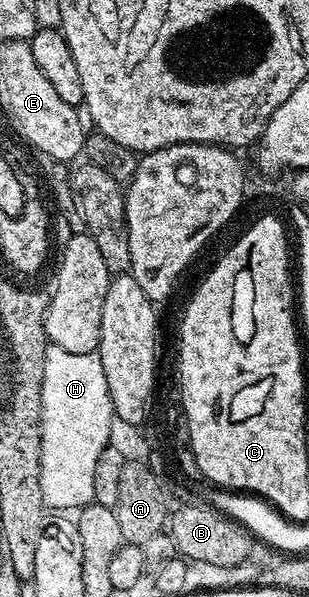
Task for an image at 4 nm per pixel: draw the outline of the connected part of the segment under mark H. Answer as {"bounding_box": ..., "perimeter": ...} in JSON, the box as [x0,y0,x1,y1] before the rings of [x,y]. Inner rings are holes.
{"bounding_box":[39,345,115,511],"perimeter":[[[56,345],[50,346],[55,352],[55,367],[43,368],[43,382],[39,385],[41,409],[47,411],[67,411],[67,423],[63,423],[61,439],[47,439],[47,471],[45,487],[41,487],[43,504],[51,511],[78,510],[81,503],[92,500],[91,470],[93,468],[93,448],[91,449],[91,429],[87,421],[98,417],[110,419],[115,416],[115,408],[109,399],[109,383],[105,383],[105,371],[101,367],[98,352],[77,355]]]}

